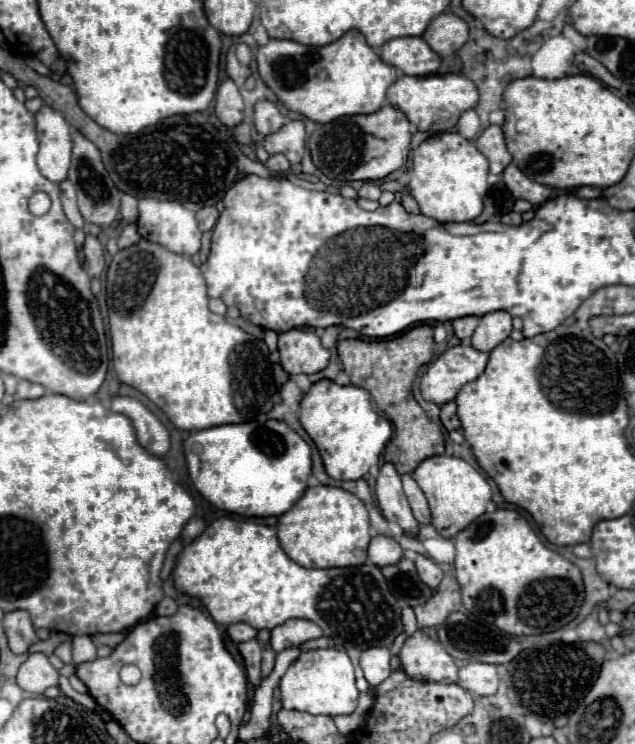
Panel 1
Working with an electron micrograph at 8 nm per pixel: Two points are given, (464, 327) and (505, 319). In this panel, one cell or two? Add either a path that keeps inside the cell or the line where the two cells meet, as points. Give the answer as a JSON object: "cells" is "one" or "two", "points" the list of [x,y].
{"cells":"two","points":[[469,343],[470,339],[473,337],[473,332],[475,332],[478,323],[480,323],[480,317]]}

